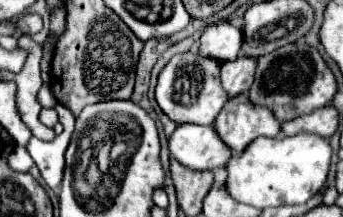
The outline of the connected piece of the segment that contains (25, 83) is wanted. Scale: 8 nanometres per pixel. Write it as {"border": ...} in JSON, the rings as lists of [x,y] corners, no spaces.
{"border":[[[22,35],[18,39],[18,45],[20,45],[20,49],[24,49],[28,53],[28,59],[26,59],[22,71],[16,75],[18,113],[34,137],[38,137],[42,141],[52,141],[56,137],[56,133],[50,127],[42,125],[38,119],[38,113],[42,109],[38,103],[38,91],[42,87],[42,79],[40,79],[42,45],[38,45],[30,35]]]}

